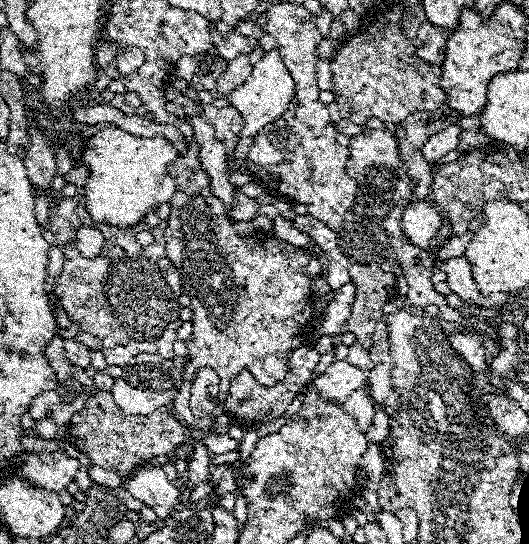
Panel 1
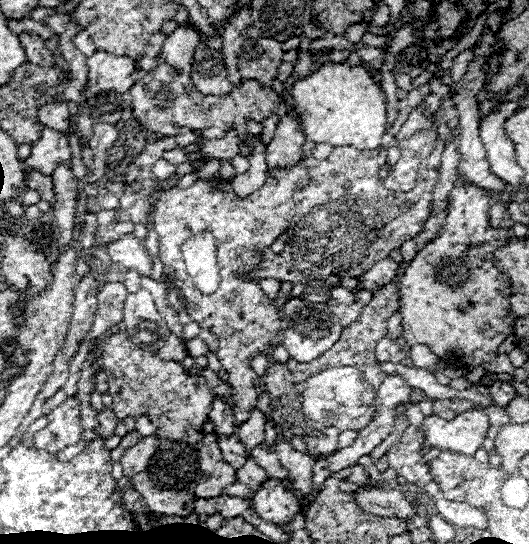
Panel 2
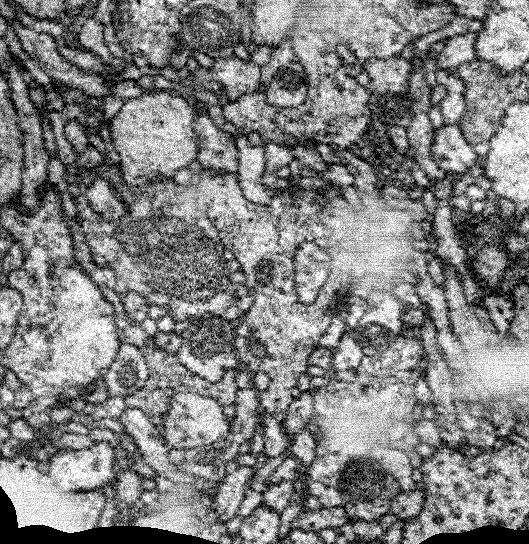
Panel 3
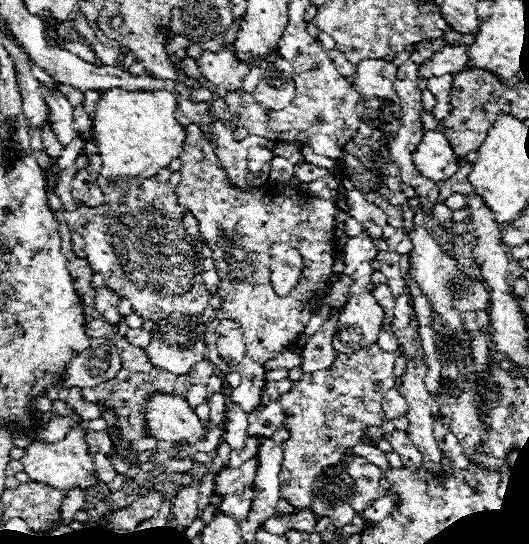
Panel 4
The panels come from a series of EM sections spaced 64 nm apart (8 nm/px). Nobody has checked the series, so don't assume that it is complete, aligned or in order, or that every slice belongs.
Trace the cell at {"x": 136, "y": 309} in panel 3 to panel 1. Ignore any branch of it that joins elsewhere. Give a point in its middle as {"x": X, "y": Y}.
{"x": 78, "y": 353}

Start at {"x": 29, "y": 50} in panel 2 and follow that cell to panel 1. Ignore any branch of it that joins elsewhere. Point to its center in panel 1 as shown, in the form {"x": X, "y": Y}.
{"x": 439, "y": 144}

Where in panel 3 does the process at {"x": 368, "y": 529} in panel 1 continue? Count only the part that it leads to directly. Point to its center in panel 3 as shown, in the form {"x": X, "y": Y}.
{"x": 427, "y": 432}

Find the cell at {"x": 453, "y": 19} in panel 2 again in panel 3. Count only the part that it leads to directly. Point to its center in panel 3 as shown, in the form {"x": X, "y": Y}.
{"x": 42, "y": 48}

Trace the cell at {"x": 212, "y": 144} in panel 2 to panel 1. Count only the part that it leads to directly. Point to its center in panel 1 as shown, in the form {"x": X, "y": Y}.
{"x": 246, "y": 209}

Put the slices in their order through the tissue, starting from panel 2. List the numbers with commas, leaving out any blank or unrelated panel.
2, 3, 4, 1

